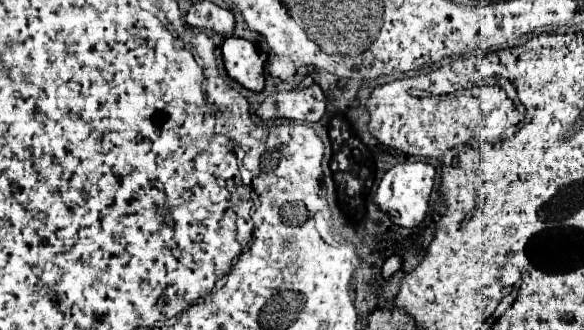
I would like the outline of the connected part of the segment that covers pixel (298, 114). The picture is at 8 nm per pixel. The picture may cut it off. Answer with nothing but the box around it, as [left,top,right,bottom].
[256,75,326,123]

